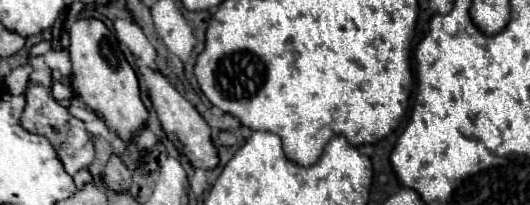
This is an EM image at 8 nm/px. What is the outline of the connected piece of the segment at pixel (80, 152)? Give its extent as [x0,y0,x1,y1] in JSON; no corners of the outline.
[22,57,94,175]

